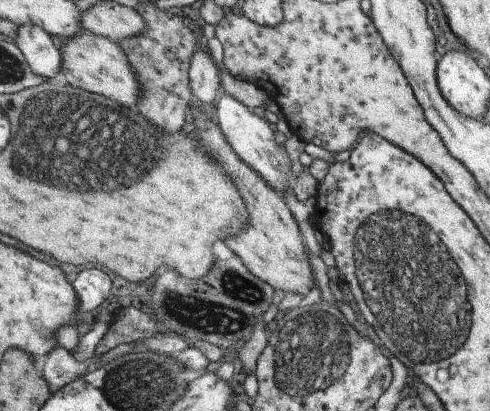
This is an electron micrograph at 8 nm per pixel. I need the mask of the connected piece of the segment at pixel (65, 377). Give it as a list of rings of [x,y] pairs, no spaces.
[[[61,345],[55,351],[51,351],[47,356],[43,372],[54,394],[69,383],[75,382],[79,377],[91,372],[95,368],[91,364],[95,364],[99,356],[96,353],[91,359],[79,362],[66,346]]]

